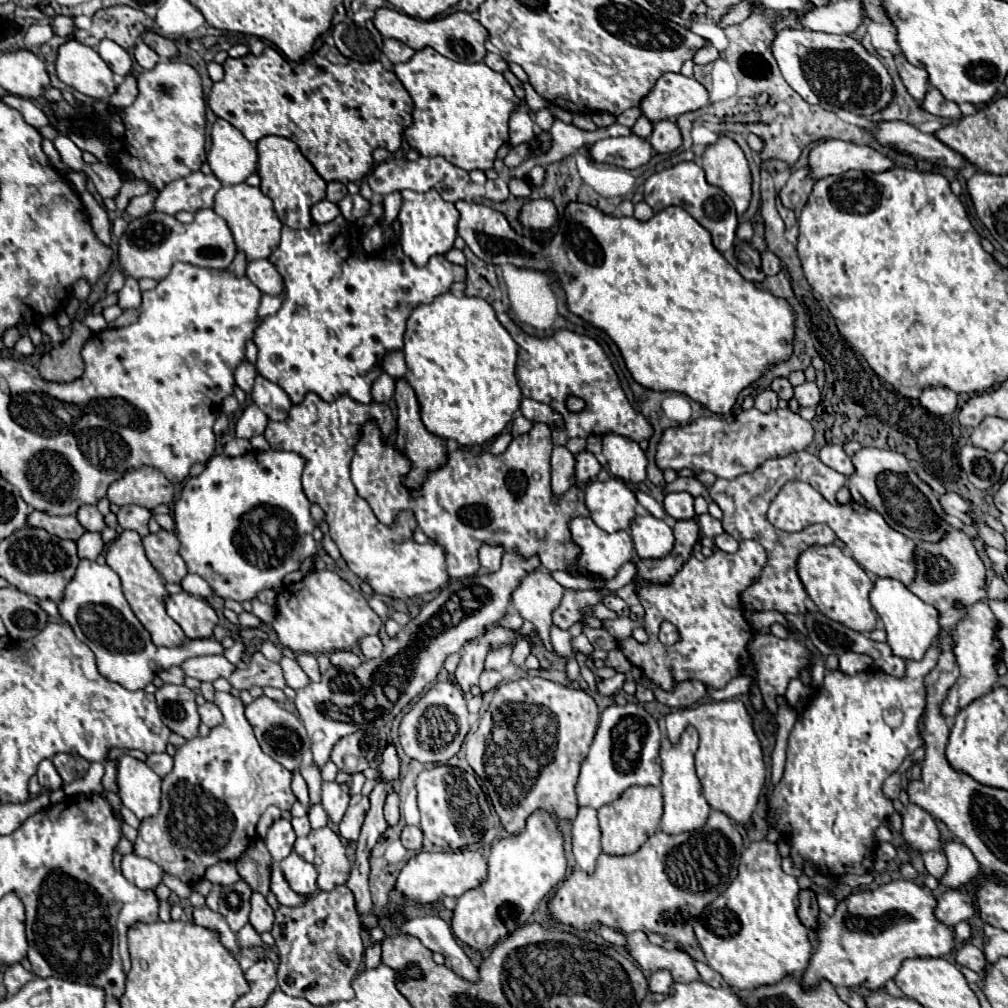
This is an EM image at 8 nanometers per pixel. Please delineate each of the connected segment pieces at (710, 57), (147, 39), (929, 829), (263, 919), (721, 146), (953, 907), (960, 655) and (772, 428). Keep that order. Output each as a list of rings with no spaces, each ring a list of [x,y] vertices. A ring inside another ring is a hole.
[[[706,45],[706,47],[702,47],[700,51],[696,51],[696,55],[694,55],[692,61],[694,61],[696,65],[706,65],[706,63],[712,63],[718,55],[720,55],[720,53],[718,53],[714,47]]]
[[[146,31],[146,33],[142,35],[142,41],[144,41],[150,49],[154,49],[162,59],[170,59],[170,57],[174,57],[174,55],[178,53],[178,49],[176,49],[176,45],[174,45],[172,39],[166,39],[166,37],[162,37],[162,35],[154,33],[154,31]]]
[[[908,803],[906,811],[902,815],[902,839],[912,851],[926,853],[940,849],[940,831],[934,823],[934,819],[916,803]]]
[[[254,891],[252,893],[252,911],[250,911],[250,923],[252,927],[258,931],[258,933],[264,933],[264,931],[270,931],[272,929],[272,921],[274,921],[274,911],[272,907],[266,903],[264,895]]]
[[[722,135],[714,145],[706,147],[702,155],[702,167],[706,171],[708,183],[720,187],[734,201],[736,213],[742,215],[748,209],[752,197],[752,179],[748,161],[738,143]]]
[[[944,891],[936,897],[934,915],[946,927],[954,927],[974,915],[974,901],[962,891]]]
[[[974,603],[972,607],[968,607],[966,617],[956,625],[956,629],[952,633],[952,637],[954,637],[952,653],[960,667],[960,677],[950,687],[944,703],[940,705],[940,711],[944,717],[954,717],[968,703],[976,701],[980,695],[986,695],[988,691],[992,691],[992,687],[996,687],[998,673],[996,673],[994,665],[1002,657],[1002,649],[1004,649],[1004,645],[1000,643],[1000,639],[996,635],[998,629],[1000,629],[1000,621],[996,619],[996,615],[990,611],[990,607],[986,603]]]
[[[756,409],[742,411],[736,417],[736,431],[728,433],[726,423],[718,417],[700,417],[686,425],[664,429],[658,447],[656,447],[656,465],[658,469],[692,469],[692,471],[710,471],[722,479],[734,479],[742,473],[754,471],[762,461],[778,455],[788,455],[792,451],[802,451],[812,443],[812,425],[802,419],[798,413],[788,409],[774,409],[762,413]]]

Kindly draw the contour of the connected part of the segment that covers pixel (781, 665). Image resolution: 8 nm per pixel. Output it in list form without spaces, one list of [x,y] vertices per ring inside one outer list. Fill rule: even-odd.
[[[756,633],[752,637],[752,641],[748,643],[748,651],[752,653],[752,665],[756,669],[756,675],[758,675],[758,683],[760,683],[760,691],[764,695],[764,703],[766,703],[766,709],[770,713],[776,713],[778,711],[778,705],[776,705],[776,695],[784,695],[790,679],[798,677],[798,671],[800,667],[806,667],[810,663],[810,657],[812,653],[798,641],[794,639],[778,639],[774,637],[772,633]]]

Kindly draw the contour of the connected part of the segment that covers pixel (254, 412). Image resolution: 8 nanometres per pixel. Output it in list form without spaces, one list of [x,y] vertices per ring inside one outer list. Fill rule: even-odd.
[[[248,405],[240,415],[240,419],[236,421],[236,437],[250,439],[254,435],[262,435],[266,429],[266,423],[268,423],[268,417],[256,405]]]

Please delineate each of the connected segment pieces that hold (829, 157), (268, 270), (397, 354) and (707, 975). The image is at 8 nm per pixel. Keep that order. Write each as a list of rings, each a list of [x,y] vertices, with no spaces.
[[[822,141],[808,153],[808,175],[814,181],[824,179],[828,175],[842,175],[850,169],[878,173],[890,167],[892,161],[882,153],[848,141]]]
[[[268,259],[252,261],[246,269],[246,275],[266,295],[278,295],[282,291],[282,277],[278,275],[278,271],[274,269],[274,265]]]
[[[398,349],[398,351],[390,351],[390,353],[386,353],[384,355],[384,359],[382,359],[382,367],[384,367],[384,371],[388,373],[388,375],[392,375],[392,377],[404,377],[404,373],[406,373],[406,361],[404,361],[404,355],[402,355],[402,351]]]
[[[696,961],[696,969],[698,969],[700,979],[702,979],[704,983],[708,983],[708,985],[712,985],[712,987],[720,987],[720,985],[724,983],[724,981],[722,981],[722,975],[720,975],[720,973],[716,973],[716,971],[712,971],[706,963]]]

